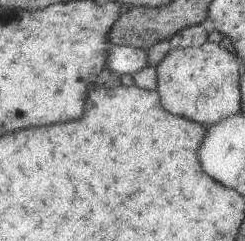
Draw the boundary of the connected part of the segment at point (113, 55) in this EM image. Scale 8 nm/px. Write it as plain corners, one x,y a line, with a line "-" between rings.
127,45
108,46
106,65
110,71
121,74
133,75
147,65
146,49
136,49

